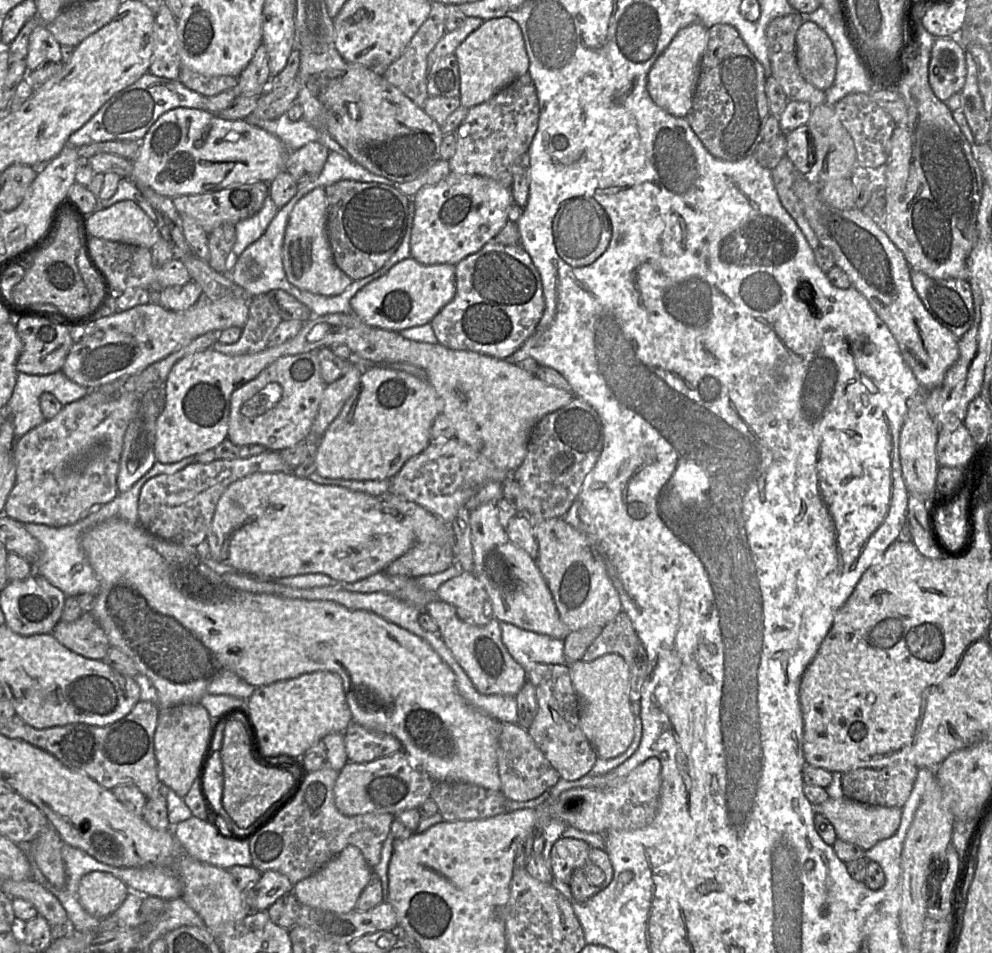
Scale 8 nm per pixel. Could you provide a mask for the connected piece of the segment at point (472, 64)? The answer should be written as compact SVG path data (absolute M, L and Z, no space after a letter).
M509 17L484 20L456 48L454 54L459 66L461 106L468 109L489 100L517 78L528 73L529 69L521 29Z

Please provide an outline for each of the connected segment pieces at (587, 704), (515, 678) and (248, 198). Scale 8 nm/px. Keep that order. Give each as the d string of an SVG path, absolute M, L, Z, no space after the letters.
M605 654L591 662L569 664L571 681L579 701L580 727L597 757L615 758L624 753L634 737L634 716L628 697L629 668L618 654Z
M436 598L426 605L425 611L438 626L438 635L454 656L457 663L467 674L478 692L484 695L508 695L515 697L527 681L526 670L510 655L502 642L500 621L493 618L489 623L478 626L462 620L457 615L457 608Z
M262 181L228 187L219 191L197 195L176 196L173 203L179 214L186 214L194 218L209 234L216 227L229 223L236 225L238 222L252 217L258 213L269 195L269 184Z

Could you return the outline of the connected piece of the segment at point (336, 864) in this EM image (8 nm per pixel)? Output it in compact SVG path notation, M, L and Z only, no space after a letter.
M348 845L317 872L295 883L292 892L300 904L335 913L347 913L355 908L371 873L372 868L366 862L360 849L354 845Z

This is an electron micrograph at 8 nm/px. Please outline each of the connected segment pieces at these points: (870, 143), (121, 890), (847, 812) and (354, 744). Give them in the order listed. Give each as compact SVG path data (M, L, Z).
M866 93L848 94L833 105L833 108L853 140L857 164L869 170L881 170L889 157L890 139L896 127L894 120Z
M92 871L81 878L78 896L83 909L102 920L120 908L129 891L127 885L114 875Z
M846 797L828 798L815 807L816 812L823 814L833 825L838 839L858 845L865 851L872 848L879 841L894 835L900 826L902 816L902 808L871 806Z
M353 720L343 735L347 758L351 762L370 762L403 750L395 736L368 729Z

